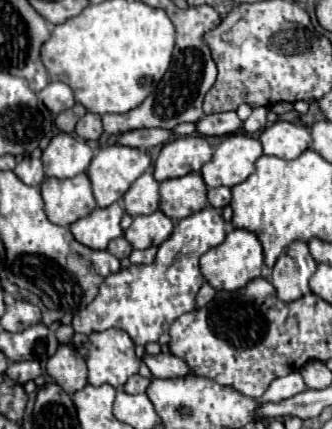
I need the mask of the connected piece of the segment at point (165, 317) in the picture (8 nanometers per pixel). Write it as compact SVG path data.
M207 205L205 209L181 219L171 237L159 245L155 263L151 265L131 265L115 275L109 275L99 287L99 295L73 317L75 333L105 331L111 327L123 329L137 345L147 345L157 341L161 333L169 331L169 325L195 309L195 295L203 285L203 275L199 271L199 257L217 247L225 239L225 221L221 209Z

